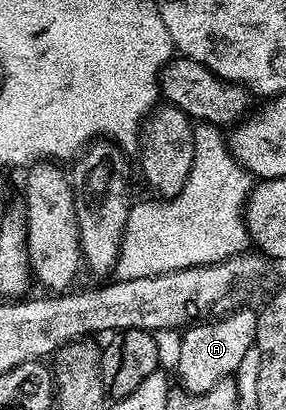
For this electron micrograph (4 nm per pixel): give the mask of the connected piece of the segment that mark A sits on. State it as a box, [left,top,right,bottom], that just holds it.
[178,310,257,394]

